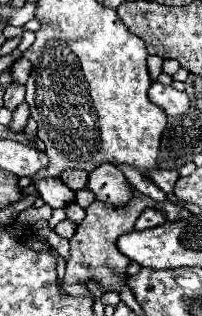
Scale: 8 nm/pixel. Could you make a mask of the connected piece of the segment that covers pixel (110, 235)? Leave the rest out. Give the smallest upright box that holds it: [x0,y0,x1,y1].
[65,188,185,292]

